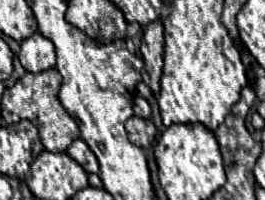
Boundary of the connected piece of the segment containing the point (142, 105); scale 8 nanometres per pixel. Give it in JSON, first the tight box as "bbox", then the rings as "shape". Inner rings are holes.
{"bbox":[133,96,151,119],"shape":[[[136,96],[136,99],[133,101],[133,110],[136,117],[143,119],[149,119],[151,116],[151,106],[149,102],[144,99],[144,97]]]}

